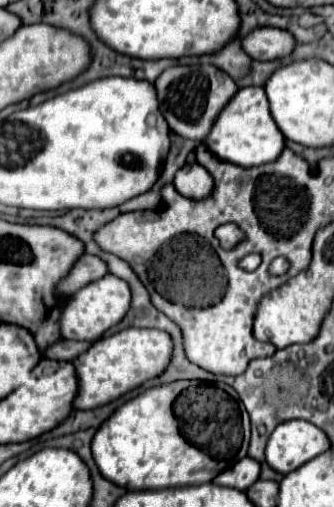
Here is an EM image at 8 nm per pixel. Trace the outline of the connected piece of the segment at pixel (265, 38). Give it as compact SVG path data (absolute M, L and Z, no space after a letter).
M257 28L243 40L243 50L253 60L277 60L295 50L295 36L281 28Z

